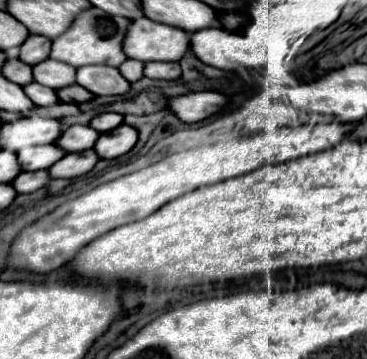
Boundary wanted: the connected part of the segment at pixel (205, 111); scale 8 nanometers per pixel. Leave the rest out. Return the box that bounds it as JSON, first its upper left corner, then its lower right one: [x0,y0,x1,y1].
[170,91,228,123]

